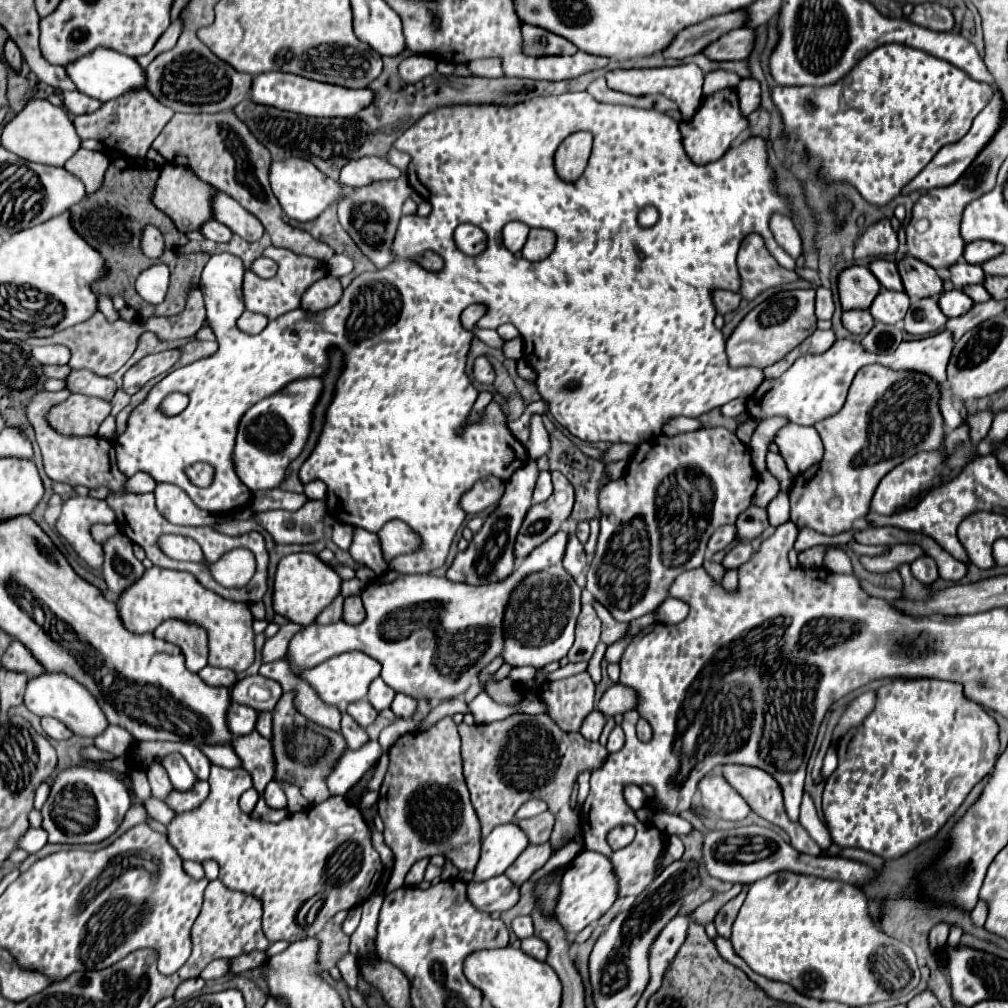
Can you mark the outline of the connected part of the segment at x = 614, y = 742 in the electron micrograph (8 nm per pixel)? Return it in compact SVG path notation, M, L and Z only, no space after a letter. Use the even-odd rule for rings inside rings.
M615 726L613 732L609 734L609 740L607 740L607 752L619 752L621 748L625 746L625 734L623 734L623 728L621 726Z

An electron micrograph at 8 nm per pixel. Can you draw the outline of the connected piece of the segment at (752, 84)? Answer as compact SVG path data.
M743 78L737 86L737 94L741 102L741 112L749 116L759 106L759 96L761 96L759 82L755 78Z

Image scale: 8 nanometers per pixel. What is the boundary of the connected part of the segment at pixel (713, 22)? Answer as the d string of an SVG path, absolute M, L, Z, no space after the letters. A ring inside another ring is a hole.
M743 8L733 10L729 14L713 16L701 24L689 26L683 32L679 32L679 36L675 36L675 40L663 52L663 56L665 58L685 58L685 56L699 54L709 44L719 40L719 36L723 36L735 28L743 28L745 24L747 24L747 10L743 10Z

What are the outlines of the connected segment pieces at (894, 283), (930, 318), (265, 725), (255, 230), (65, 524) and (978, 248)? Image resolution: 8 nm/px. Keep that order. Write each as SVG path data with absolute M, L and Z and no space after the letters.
M873 260L869 264L869 270L875 274L875 278L881 282L883 288L887 290L903 290L901 276L897 270L897 264L891 260Z
M937 298L911 300L911 308L903 320L903 328L915 336L931 336L945 330L947 316L941 312Z
M263 712L257 720L257 728L255 728L261 736L265 738L273 738L273 714L271 712Z
M217 192L215 198L217 198L213 200L215 220L229 226L235 234L245 238L247 242L257 242L263 236L263 224L251 212L241 208L231 196Z
M75 496L75 498L69 498L63 502L63 510L61 510L61 516L57 520L57 532L75 548L75 552L95 570L99 570L103 566L103 546L97 544L91 536L91 526L97 524L97 522L103 522L103 524L109 524L113 522L115 516L111 512L111 508L103 502L103 500L93 500L91 496Z
M977 240L977 242L971 242L965 246L965 252L963 252L963 258L969 262L969 264L983 264L999 254L1003 254L1005 248L1001 244L995 244L995 242L987 242L987 240Z

